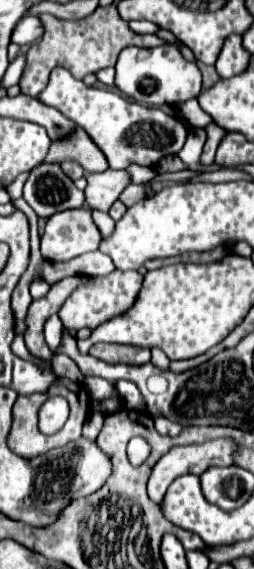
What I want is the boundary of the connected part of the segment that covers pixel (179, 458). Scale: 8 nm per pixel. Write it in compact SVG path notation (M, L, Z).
M228 439L222 441L206 441L202 445L186 445L172 447L152 469L148 479L148 497L154 503L162 503L168 485L186 473L202 475L206 469L218 465L232 465L232 443Z

